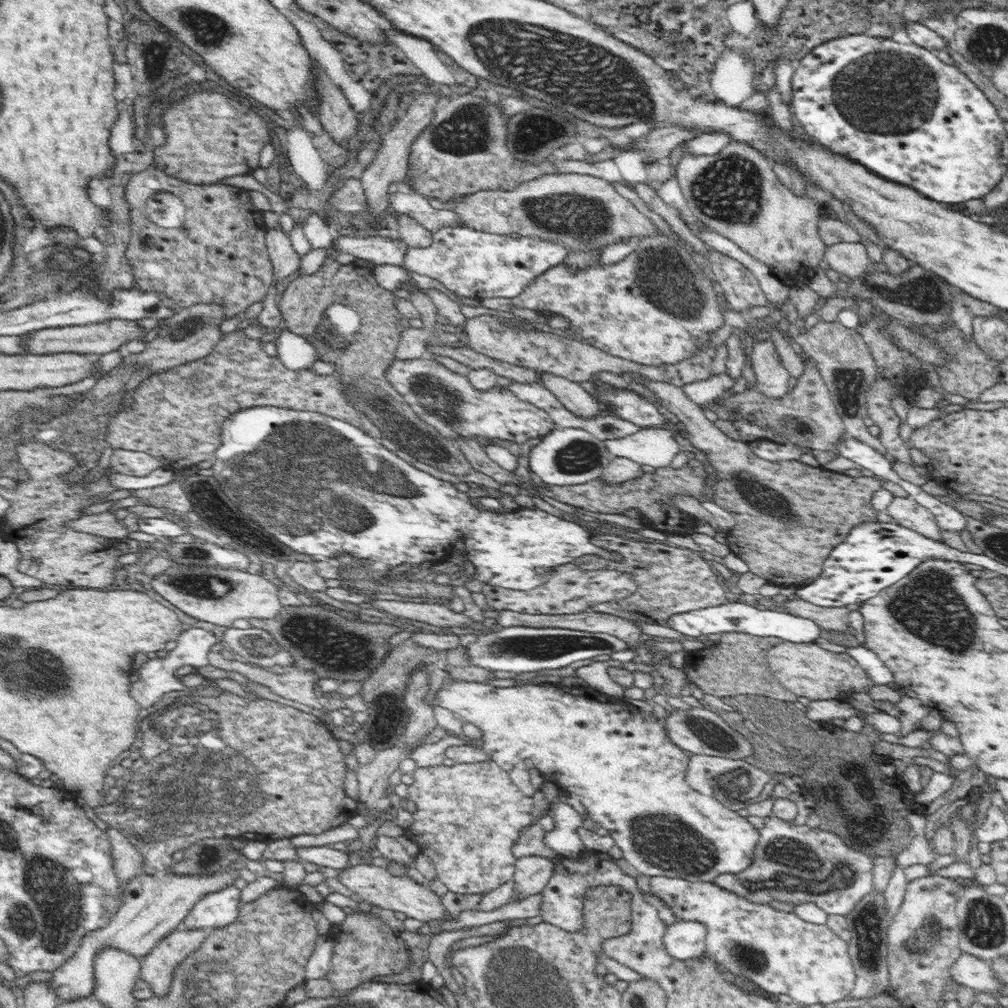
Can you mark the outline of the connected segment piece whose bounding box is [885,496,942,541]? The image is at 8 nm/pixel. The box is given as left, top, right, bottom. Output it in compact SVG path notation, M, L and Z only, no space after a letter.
M894 497L885 512L899 525L936 541L942 541L941 528L932 511L929 511L924 505L920 505L912 497Z

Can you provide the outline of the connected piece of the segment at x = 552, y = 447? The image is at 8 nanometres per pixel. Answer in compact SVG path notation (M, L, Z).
M556 428L542 437L540 444L531 448L529 465L531 472L540 476L545 484L574 486L599 478L614 457L602 440L584 429Z

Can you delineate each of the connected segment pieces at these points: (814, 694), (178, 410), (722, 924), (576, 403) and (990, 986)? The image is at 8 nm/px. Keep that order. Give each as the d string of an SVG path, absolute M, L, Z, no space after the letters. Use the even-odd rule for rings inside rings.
M784 641L766 652L769 670L774 677L796 696L810 700L848 700L852 693L867 693L875 686L860 664L847 653L836 654L820 648L815 643Z
M235 330L231 333L223 334L222 338L216 342L215 347L211 350L210 354L207 354L202 358L180 364L180 366L174 366L174 368L168 368L166 372L158 372L157 374L150 375L134 389L133 398L133 405L124 408L120 404L120 410L117 411L117 415L109 422L106 438L108 446L111 446L113 449L121 448L136 452L146 452L156 457L158 461L161 462L162 467L170 468L175 472L183 470L184 466L191 467L192 465L198 464L198 462L204 462L204 460L212 462L214 460L215 450L221 445L221 427L223 426L224 420L232 413L244 410L244 408L252 408L252 406L284 406L284 408L292 408L292 410L312 410L312 412L322 413L326 416L346 421L347 423L353 423L356 428L363 430L366 434L370 434L370 436L374 436L374 438L380 438L380 436L382 436L382 432L380 432L378 428L374 428L374 424L372 424L372 421L370 421L366 415L356 411L356 409L352 407L350 401L348 401L348 397L345 396L345 392L343 392L343 382L341 382L336 373L331 375L318 375L312 373L310 368L308 368L308 370L290 370L282 364L282 361L280 361L279 358L266 355L260 341L258 341L258 339L248 339L248 337L244 335L243 330Z
M654 875L650 878L650 888L652 889L652 895L657 898L661 898L670 908L673 910L677 921L696 921L702 923L707 930L706 937L706 951L710 954L712 960L715 960L717 964L725 966L725 970L732 972L735 976L740 978L748 978L750 982L754 982L756 986L760 986L766 990L770 995L778 996L779 994L788 994L794 1001L797 1001L802 1006L808 1004L828 1004L838 1002L844 998L849 998L852 989L855 986L856 973L851 963L849 955L848 943L840 936L836 935L834 931L828 928L828 925L814 924L800 918L800 915L796 915L794 911L785 912L782 910L776 910L768 903L755 903L744 897L737 896L724 888L717 886L714 881L688 881L680 876L666 876L666 875Z
M538 372L538 375L540 384L553 392L556 398L576 416L594 418L602 413L598 401L580 386L580 382L554 376L549 372Z
M963 953L950 967L952 984L968 986L979 993L992 994L1001 989L999 980L993 975L987 961Z

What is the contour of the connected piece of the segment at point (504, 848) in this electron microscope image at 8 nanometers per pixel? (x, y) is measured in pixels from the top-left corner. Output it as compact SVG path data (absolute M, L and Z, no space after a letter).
M491 758L482 762L456 763L453 766L416 766L412 775L414 782L407 786L407 798L414 802L416 811L408 816L411 825L406 835L417 844L422 854L430 858L436 878L448 887L448 891L460 895L485 895L511 880L517 861L512 854L512 846L524 826L530 827L537 822L532 815L534 799L521 791L509 773Z

